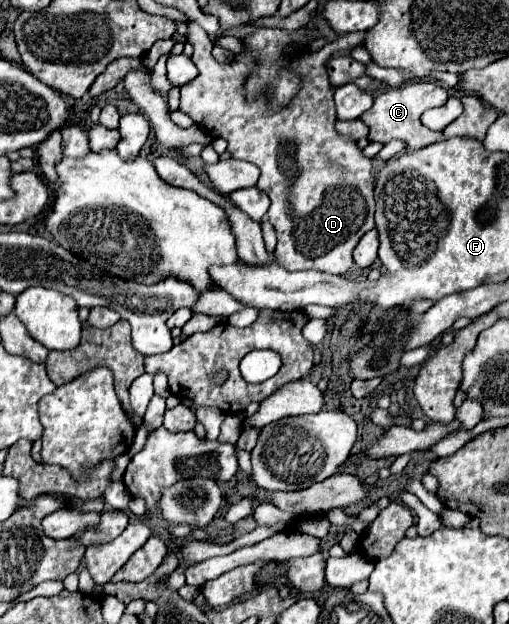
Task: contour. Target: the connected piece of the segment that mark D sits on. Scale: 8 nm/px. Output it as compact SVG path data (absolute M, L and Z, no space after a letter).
M189 22L189 42L193 44L195 52L191 60L199 68L199 76L181 88L181 112L189 114L197 126L207 130L213 138L225 138L229 144L229 152L233 158L247 160L255 164L261 170L261 178L257 182L257 188L267 192L271 206L267 212L269 222L273 224L277 232L277 248L275 256L277 262L287 270L321 270L329 274L345 274L353 264L353 248L361 240L365 232L369 232L373 224L375 214L375 200L373 200L373 184L375 178L371 176L371 160L363 156L363 152L357 148L357 142L351 136L341 136L335 130L335 102L333 92L327 76L325 62L335 52L351 50L358 47L367 32L351 32L339 36L335 42L325 44L319 52L303 52L299 58L293 58L289 62L289 68L301 77L301 89L291 100L289 106L273 112L265 100L265 92L259 92L259 98L253 102L247 102L245 96L245 80L249 78L249 72L255 64L253 58L241 58L227 64L217 62L211 56L209 38L205 36L205 30Z

